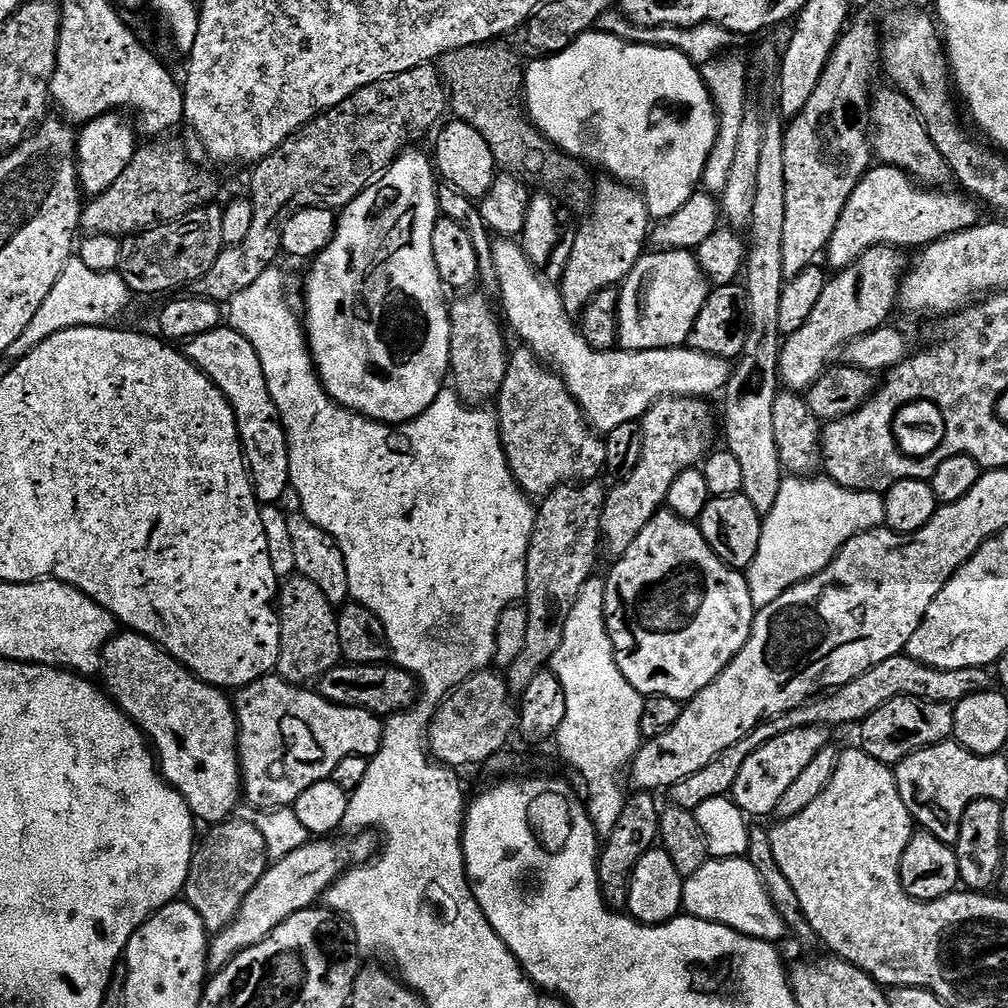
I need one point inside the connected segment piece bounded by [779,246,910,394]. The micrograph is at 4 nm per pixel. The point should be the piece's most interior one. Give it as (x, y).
(857, 301)

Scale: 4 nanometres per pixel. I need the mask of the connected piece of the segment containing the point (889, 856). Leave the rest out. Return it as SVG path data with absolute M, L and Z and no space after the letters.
M853 746L853 748L846 750L843 749L840 752L838 766L834 770L834 778L830 778L826 790L822 790L822 794L818 794L818 798L814 798L814 802L810 802L810 806L806 806L806 810L802 810L802 814L798 814L789 820L779 821L775 826L777 828L772 828L770 832L774 859L778 862L778 867L786 876L787 881L790 882L790 886L794 888L794 894L798 896L805 918L808 919L809 925L813 927L814 934L817 935L819 943L823 946L825 944L832 951L829 953L832 953L835 957L858 966L881 987L916 987L916 976L920 976L920 988L936 993L936 984L940 984L940 977L942 974L946 974L946 966L948 964L939 962L939 953L944 949L944 945L948 943L948 939L944 937L944 931L946 930L944 929L944 920L948 920L948 916L952 916L953 930L963 928L968 921L968 912L964 912L964 908L968 908L968 904L972 904L972 900L984 899L986 894L969 890L957 890L941 899L922 901L910 898L906 894L906 890L902 890L900 863L904 857L906 846L912 841L914 821L910 810L906 810L906 802L902 802L902 794L898 794L895 771L889 765L870 758L870 754L866 754L864 749L859 746Z

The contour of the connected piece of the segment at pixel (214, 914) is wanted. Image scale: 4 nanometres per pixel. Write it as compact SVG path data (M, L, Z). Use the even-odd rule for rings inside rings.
M229 818L209 832L212 833L205 840L203 837L192 853L192 865L182 896L187 904L198 910L209 934L216 934L238 920L246 894L258 886L262 874L270 867L270 861L266 838L262 838L258 826L250 826L250 822L242 818Z

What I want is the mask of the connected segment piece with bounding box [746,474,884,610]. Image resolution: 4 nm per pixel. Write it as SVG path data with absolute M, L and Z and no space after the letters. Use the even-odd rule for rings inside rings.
M785 475L774 508L763 517L761 542L757 553L746 569L752 605L758 610L770 606L786 590L818 574L835 558L842 545L864 532L879 529L884 524L884 497L878 492L855 492L827 478L805 478Z

